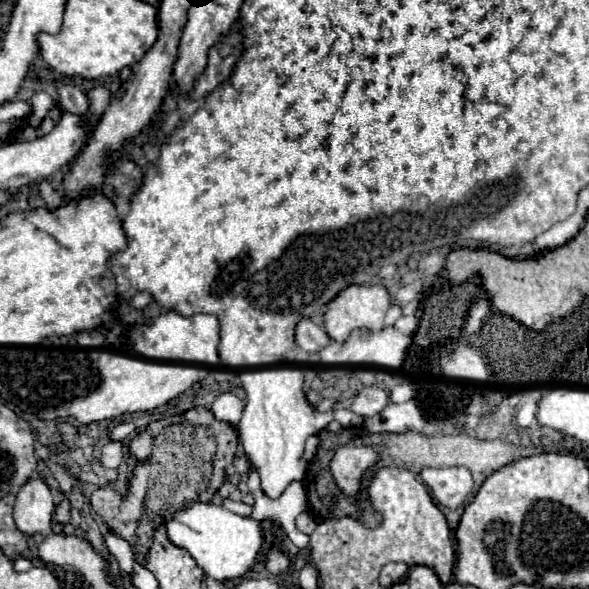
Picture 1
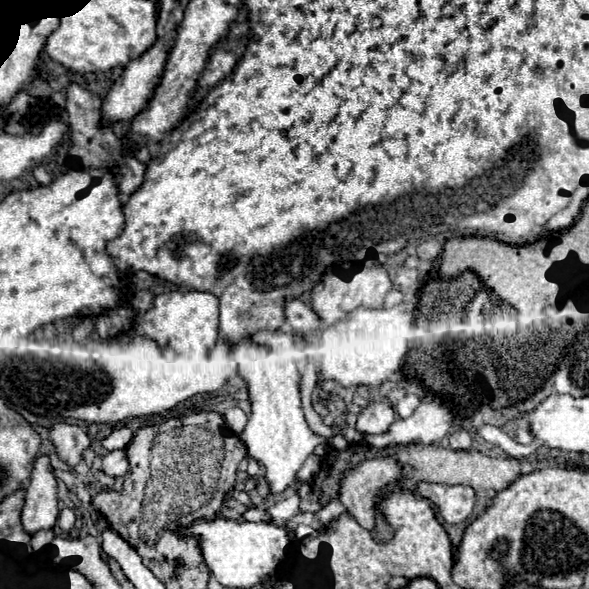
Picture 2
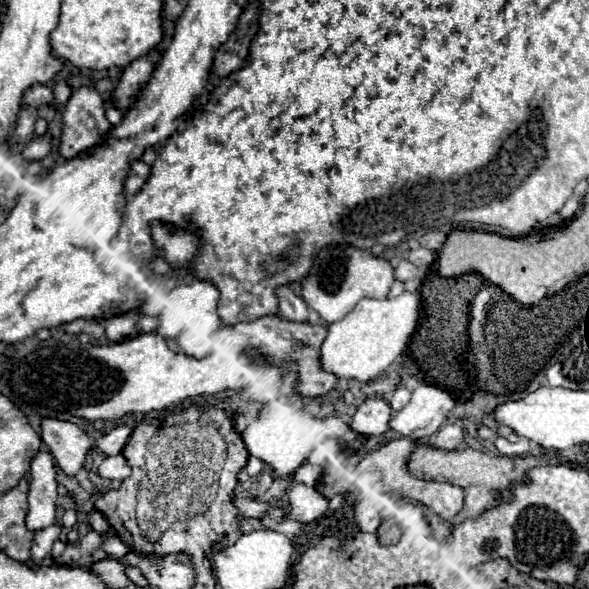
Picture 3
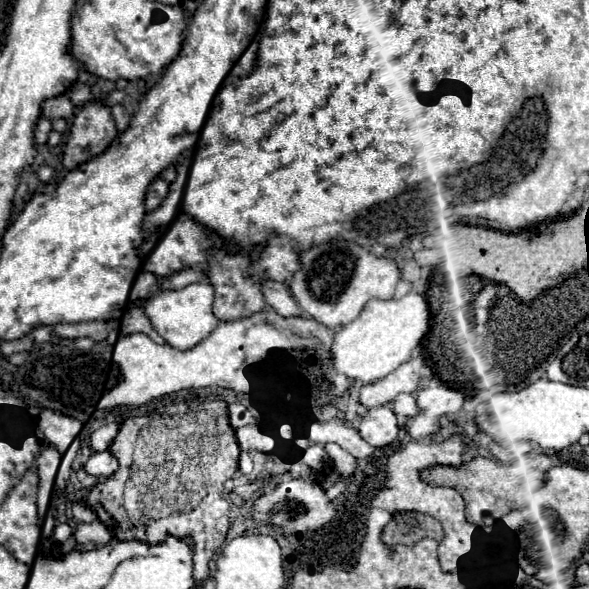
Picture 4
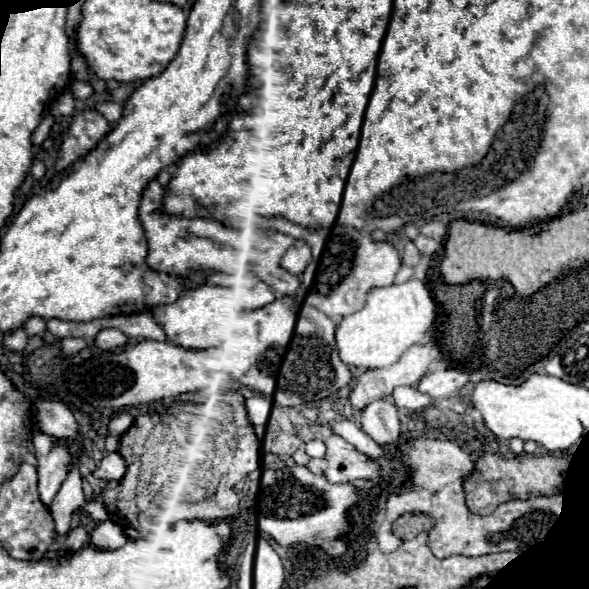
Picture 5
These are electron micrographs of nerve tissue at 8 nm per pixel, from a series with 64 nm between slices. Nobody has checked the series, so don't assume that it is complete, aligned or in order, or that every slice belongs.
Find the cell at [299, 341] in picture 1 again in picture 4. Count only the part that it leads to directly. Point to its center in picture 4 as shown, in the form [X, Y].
[277, 296]

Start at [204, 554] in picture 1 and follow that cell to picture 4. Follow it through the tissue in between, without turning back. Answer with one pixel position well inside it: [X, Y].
[251, 569]

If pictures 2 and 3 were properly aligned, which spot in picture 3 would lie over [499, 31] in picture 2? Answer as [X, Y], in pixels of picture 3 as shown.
[500, 27]

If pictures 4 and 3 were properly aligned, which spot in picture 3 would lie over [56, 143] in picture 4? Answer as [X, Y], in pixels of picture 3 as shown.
[45, 133]

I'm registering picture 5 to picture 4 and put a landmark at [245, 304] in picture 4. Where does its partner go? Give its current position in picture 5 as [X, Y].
[263, 302]

